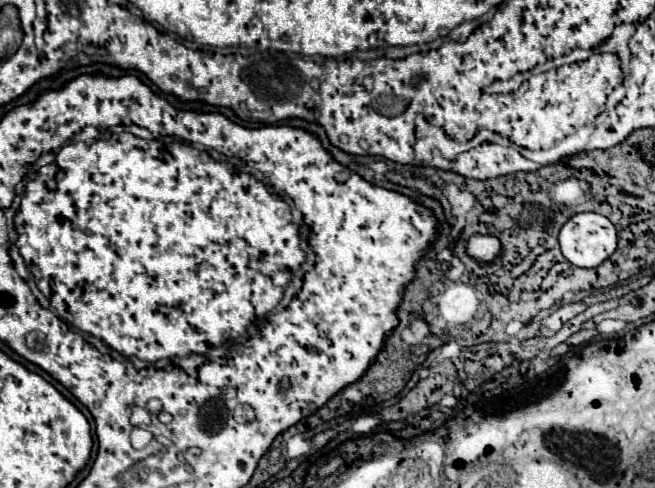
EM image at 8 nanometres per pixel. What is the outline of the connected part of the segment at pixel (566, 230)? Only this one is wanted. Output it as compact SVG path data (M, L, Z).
M576 214L560 230L560 250L578 268L598 268L616 250L616 228L602 214Z

